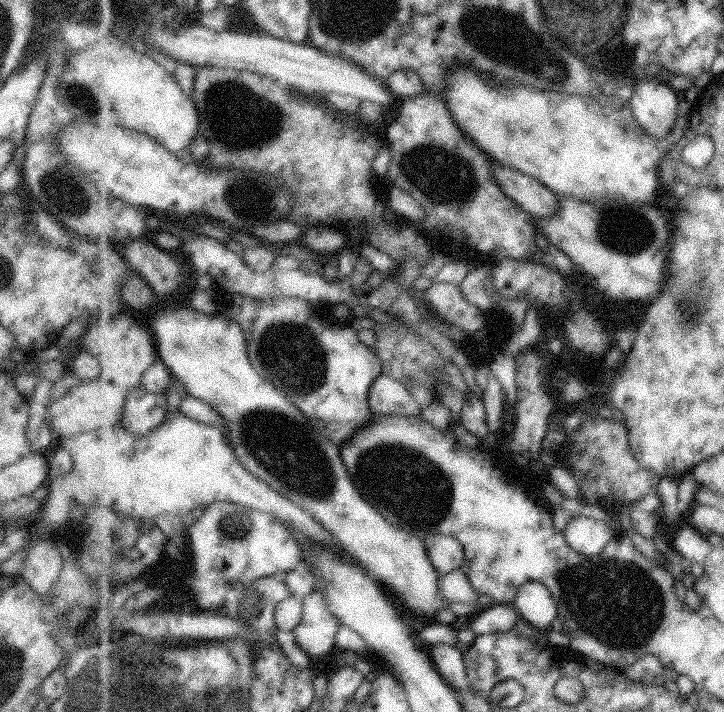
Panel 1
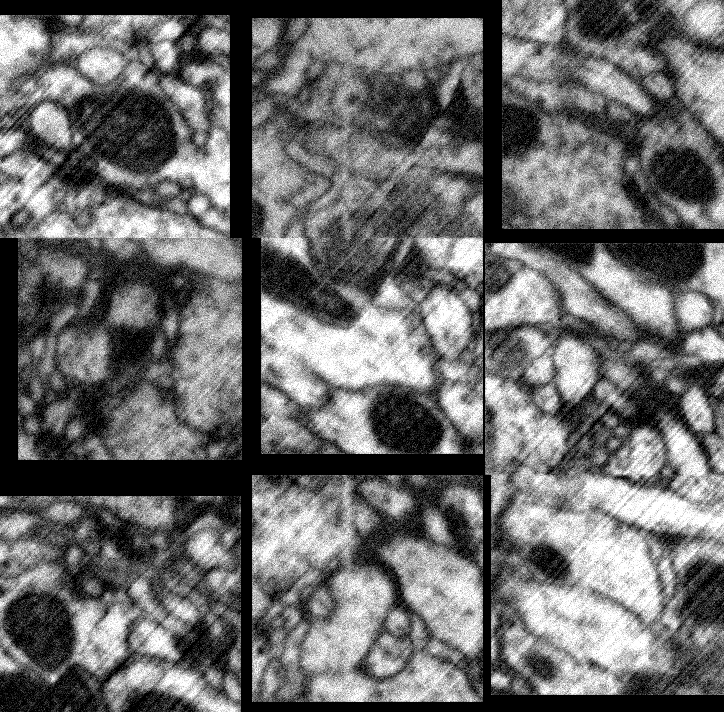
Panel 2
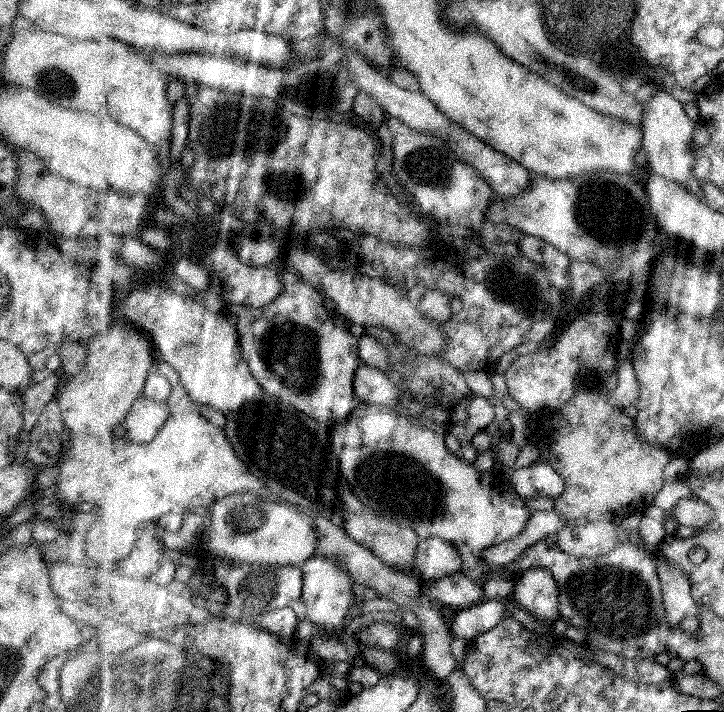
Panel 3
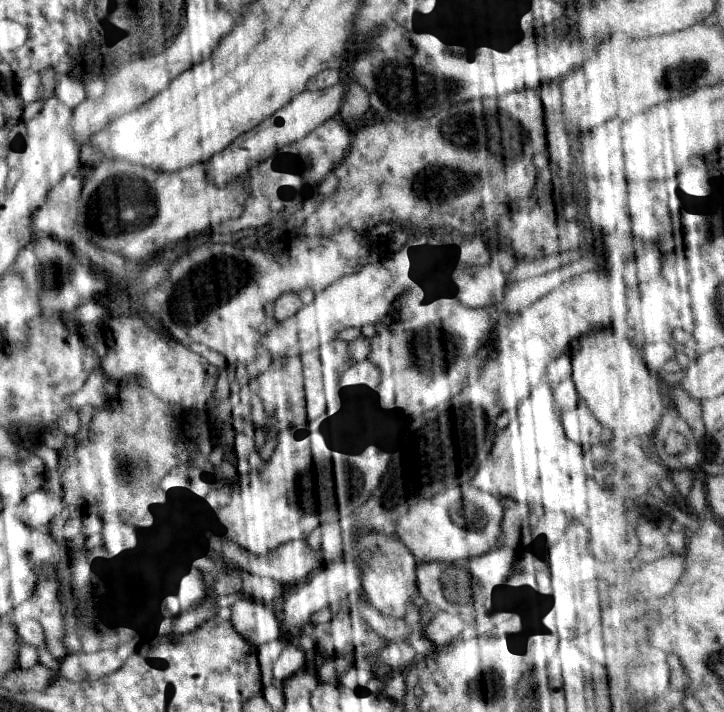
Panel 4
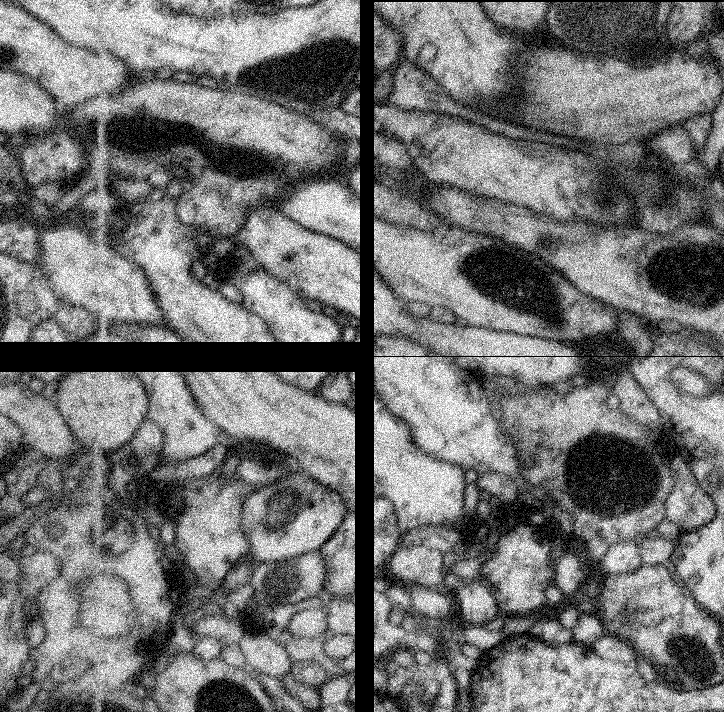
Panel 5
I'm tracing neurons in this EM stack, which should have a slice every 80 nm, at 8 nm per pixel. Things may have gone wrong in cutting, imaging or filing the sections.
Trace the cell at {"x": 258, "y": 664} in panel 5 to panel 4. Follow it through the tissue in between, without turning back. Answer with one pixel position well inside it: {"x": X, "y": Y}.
{"x": 442, "y": 628}

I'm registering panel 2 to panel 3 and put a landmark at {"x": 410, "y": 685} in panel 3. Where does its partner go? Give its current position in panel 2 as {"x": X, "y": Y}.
{"x": 662, "y": 440}

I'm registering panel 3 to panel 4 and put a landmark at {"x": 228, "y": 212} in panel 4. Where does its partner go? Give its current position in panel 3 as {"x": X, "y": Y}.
{"x": 495, "y": 212}

